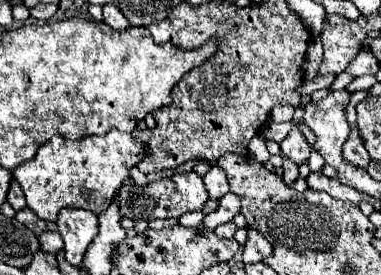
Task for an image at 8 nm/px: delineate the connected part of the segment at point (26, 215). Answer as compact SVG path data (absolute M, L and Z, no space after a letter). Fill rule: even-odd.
M28 207L22 209L22 211L18 211L18 213L16 213L16 219L18 219L20 223L24 223L28 229L32 229L36 235L40 235L40 233L44 233L44 231L56 231L56 229L58 229L56 223L42 221L42 219L36 217Z

